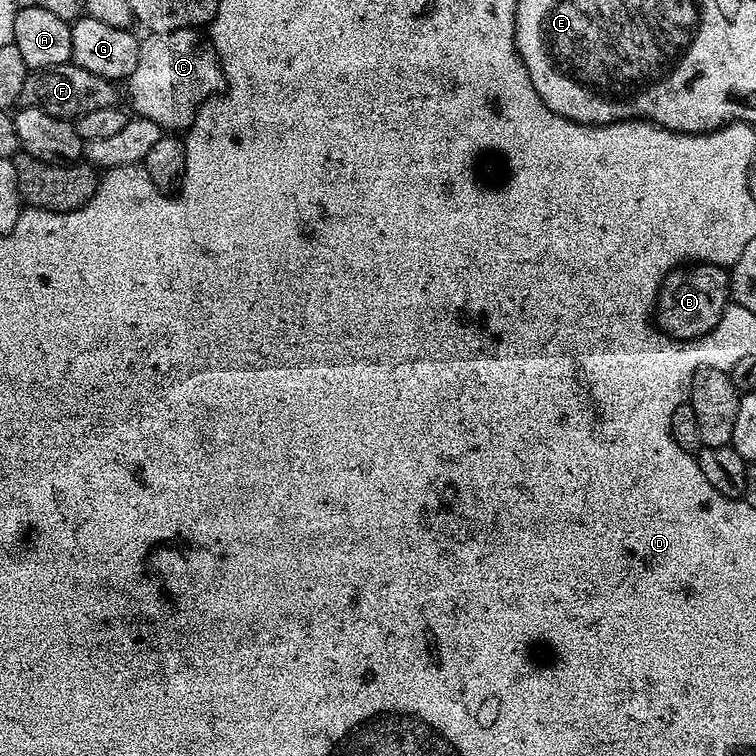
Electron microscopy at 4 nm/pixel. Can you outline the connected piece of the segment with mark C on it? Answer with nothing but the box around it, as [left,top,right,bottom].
[126,28,226,134]

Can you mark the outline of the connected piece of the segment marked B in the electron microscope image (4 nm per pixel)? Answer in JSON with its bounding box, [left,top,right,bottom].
[654,264,730,342]

